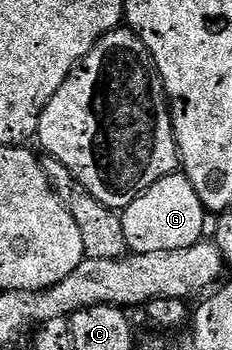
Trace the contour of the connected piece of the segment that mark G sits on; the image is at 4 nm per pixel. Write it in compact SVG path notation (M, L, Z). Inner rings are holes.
M176 171L170 176L159 178L155 186L139 194L139 198L128 204L120 217L128 251L142 256L183 250L202 243L207 213L199 194L195 194L195 186L191 186L184 174Z

